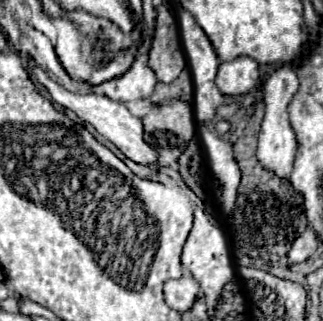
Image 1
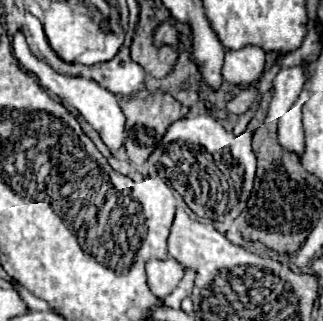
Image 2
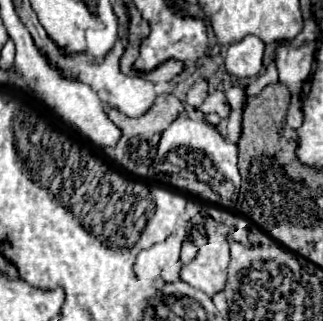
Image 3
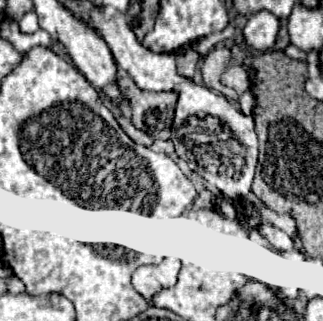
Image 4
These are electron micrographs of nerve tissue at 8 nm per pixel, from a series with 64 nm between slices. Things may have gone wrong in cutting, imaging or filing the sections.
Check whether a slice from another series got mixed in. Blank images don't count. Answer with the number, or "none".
none

